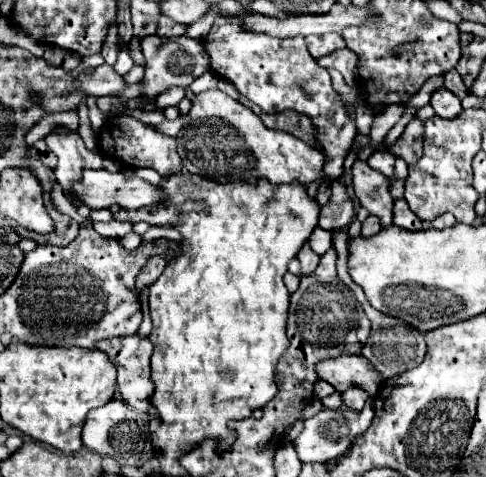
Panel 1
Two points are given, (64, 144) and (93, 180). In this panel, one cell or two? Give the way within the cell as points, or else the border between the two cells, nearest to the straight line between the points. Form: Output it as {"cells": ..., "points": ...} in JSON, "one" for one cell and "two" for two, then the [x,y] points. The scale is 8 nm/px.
{"cells":"two","points":[[83,204],[82,198],[77,196],[74,192],[74,185],[79,182],[79,180],[83,177],[83,174],[87,170],[98,170],[103,168]]}

